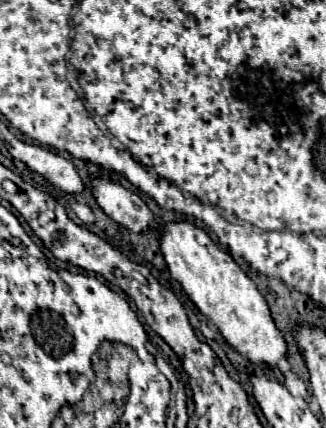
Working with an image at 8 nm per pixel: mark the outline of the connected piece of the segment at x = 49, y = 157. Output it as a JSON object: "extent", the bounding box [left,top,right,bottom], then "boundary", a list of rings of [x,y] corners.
{"extent":[26,144,84,194],"boundary":[[[32,144],[32,160],[26,164],[30,170],[42,174],[48,182],[52,182],[62,192],[80,194],[84,188],[74,164],[44,146]]]}

